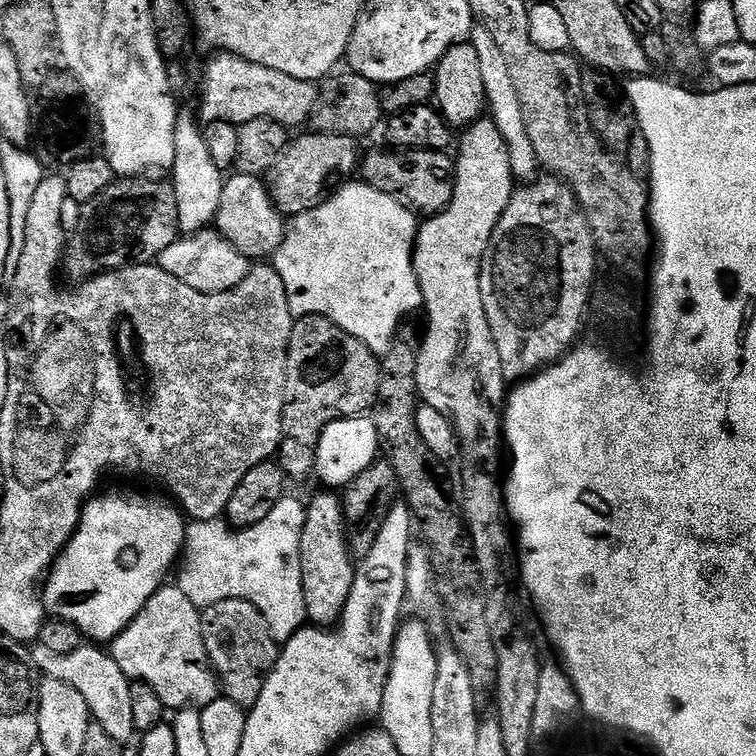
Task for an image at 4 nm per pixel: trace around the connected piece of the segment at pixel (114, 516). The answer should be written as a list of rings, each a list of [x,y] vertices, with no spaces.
[[[99,496],[84,505],[80,525],[57,556],[56,563],[48,569],[42,584],[42,599],[49,617],[73,624],[89,641],[111,642],[118,633],[127,630],[128,623],[167,581],[164,579],[172,563],[174,568],[181,559],[186,517],[175,503],[159,500],[156,496],[132,496],[129,500],[124,496]]]

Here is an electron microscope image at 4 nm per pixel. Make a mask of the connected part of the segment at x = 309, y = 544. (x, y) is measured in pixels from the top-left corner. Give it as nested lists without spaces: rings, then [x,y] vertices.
[[[325,493],[318,495],[312,502],[309,501],[305,509],[307,518],[303,524],[302,540],[299,542],[299,565],[302,568],[302,590],[307,619],[316,626],[332,626],[339,621],[349,597],[350,588],[353,585],[353,574],[355,572],[354,562],[350,560],[346,546],[343,503],[335,493]]]

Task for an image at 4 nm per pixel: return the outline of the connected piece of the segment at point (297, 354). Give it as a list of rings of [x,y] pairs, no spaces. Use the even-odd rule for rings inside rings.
[[[308,316],[297,319],[292,326],[288,347],[288,381],[284,391],[284,421],[278,463],[285,477],[312,476],[316,466],[316,447],[322,430],[330,422],[346,416],[363,416],[376,403],[380,381],[380,360],[358,338],[346,334],[333,320]]]

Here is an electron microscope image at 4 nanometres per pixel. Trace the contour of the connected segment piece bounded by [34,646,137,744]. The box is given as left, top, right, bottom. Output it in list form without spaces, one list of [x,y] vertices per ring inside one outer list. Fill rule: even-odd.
[[[81,646],[72,653],[64,656],[56,656],[48,652],[44,647],[37,647],[34,652],[34,663],[45,677],[54,680],[65,680],[82,698],[86,698],[86,706],[91,719],[100,723],[100,728],[112,740],[124,744],[131,736],[137,735],[134,726],[134,706],[130,703],[130,690],[133,681],[128,679],[127,674],[114,662],[114,658],[100,646]]]

